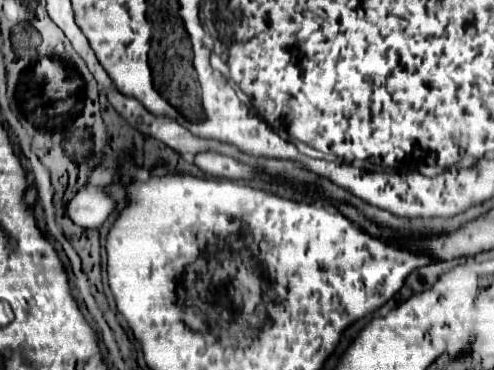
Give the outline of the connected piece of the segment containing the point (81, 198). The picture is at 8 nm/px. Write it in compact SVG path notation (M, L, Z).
M83 187L71 199L67 211L73 223L89 229L99 229L115 211L117 201L103 187Z

